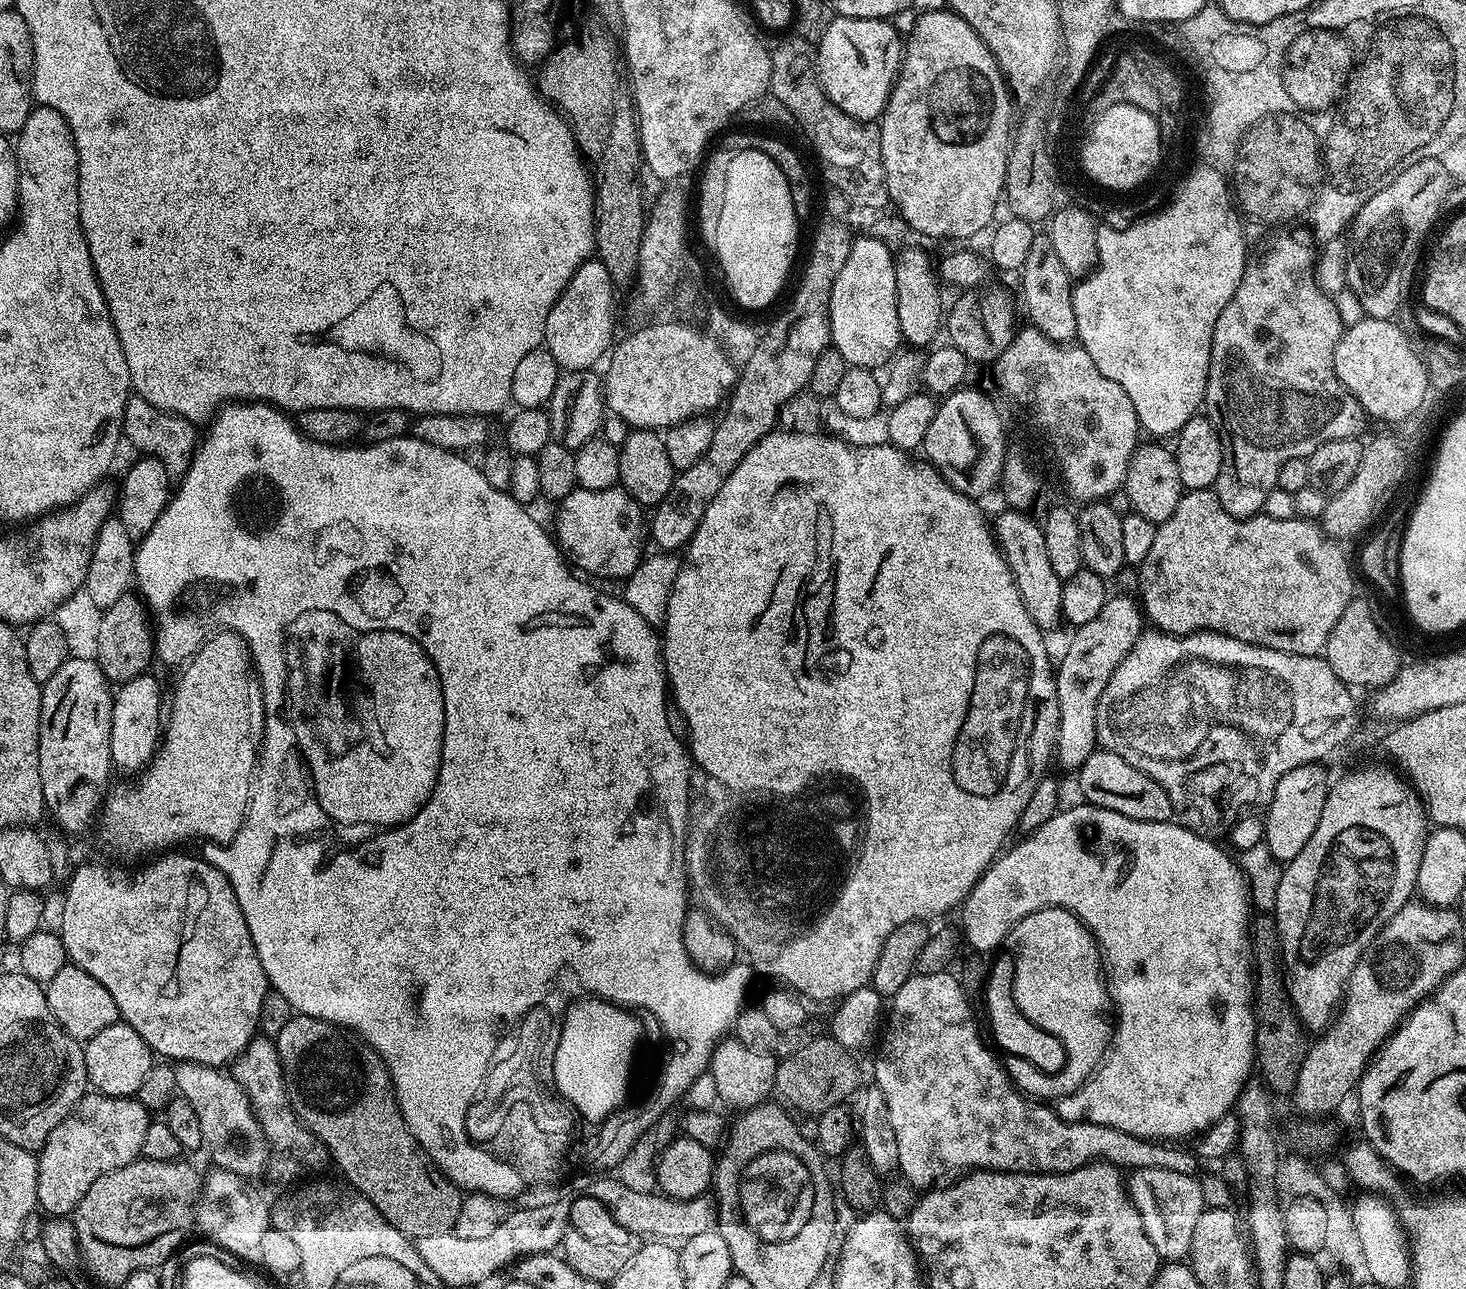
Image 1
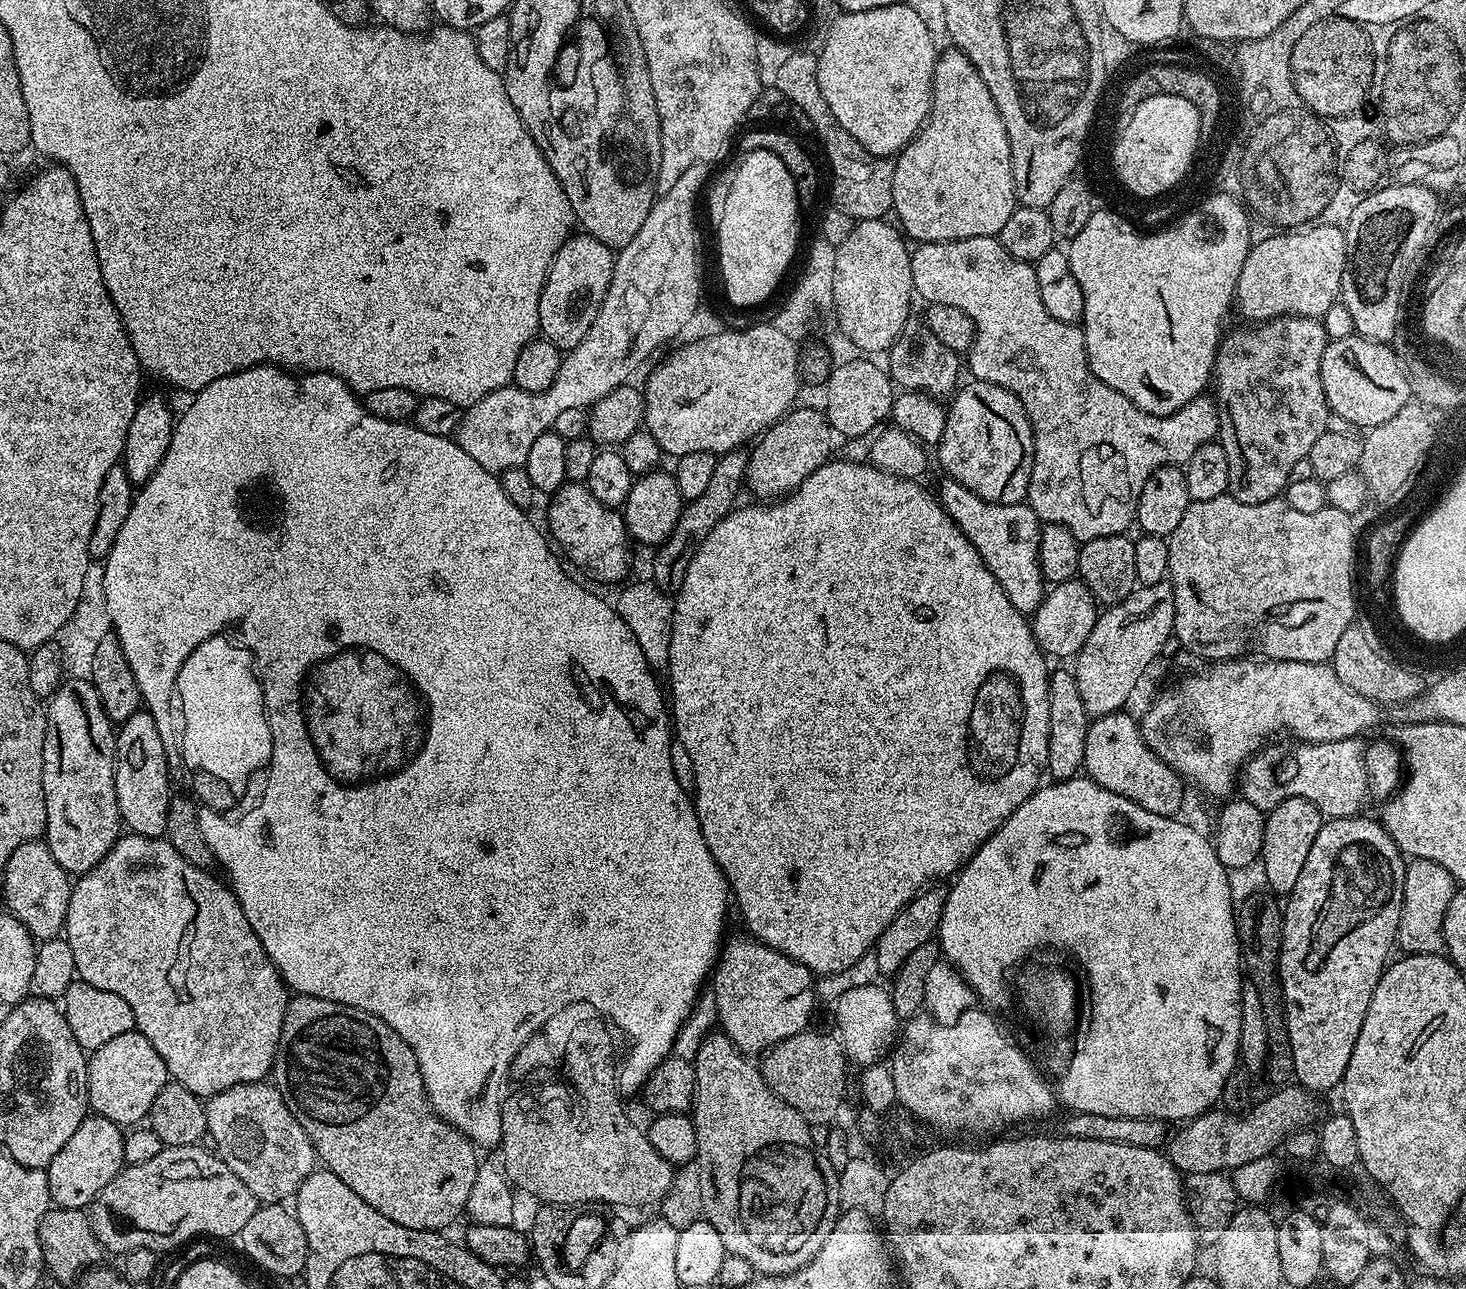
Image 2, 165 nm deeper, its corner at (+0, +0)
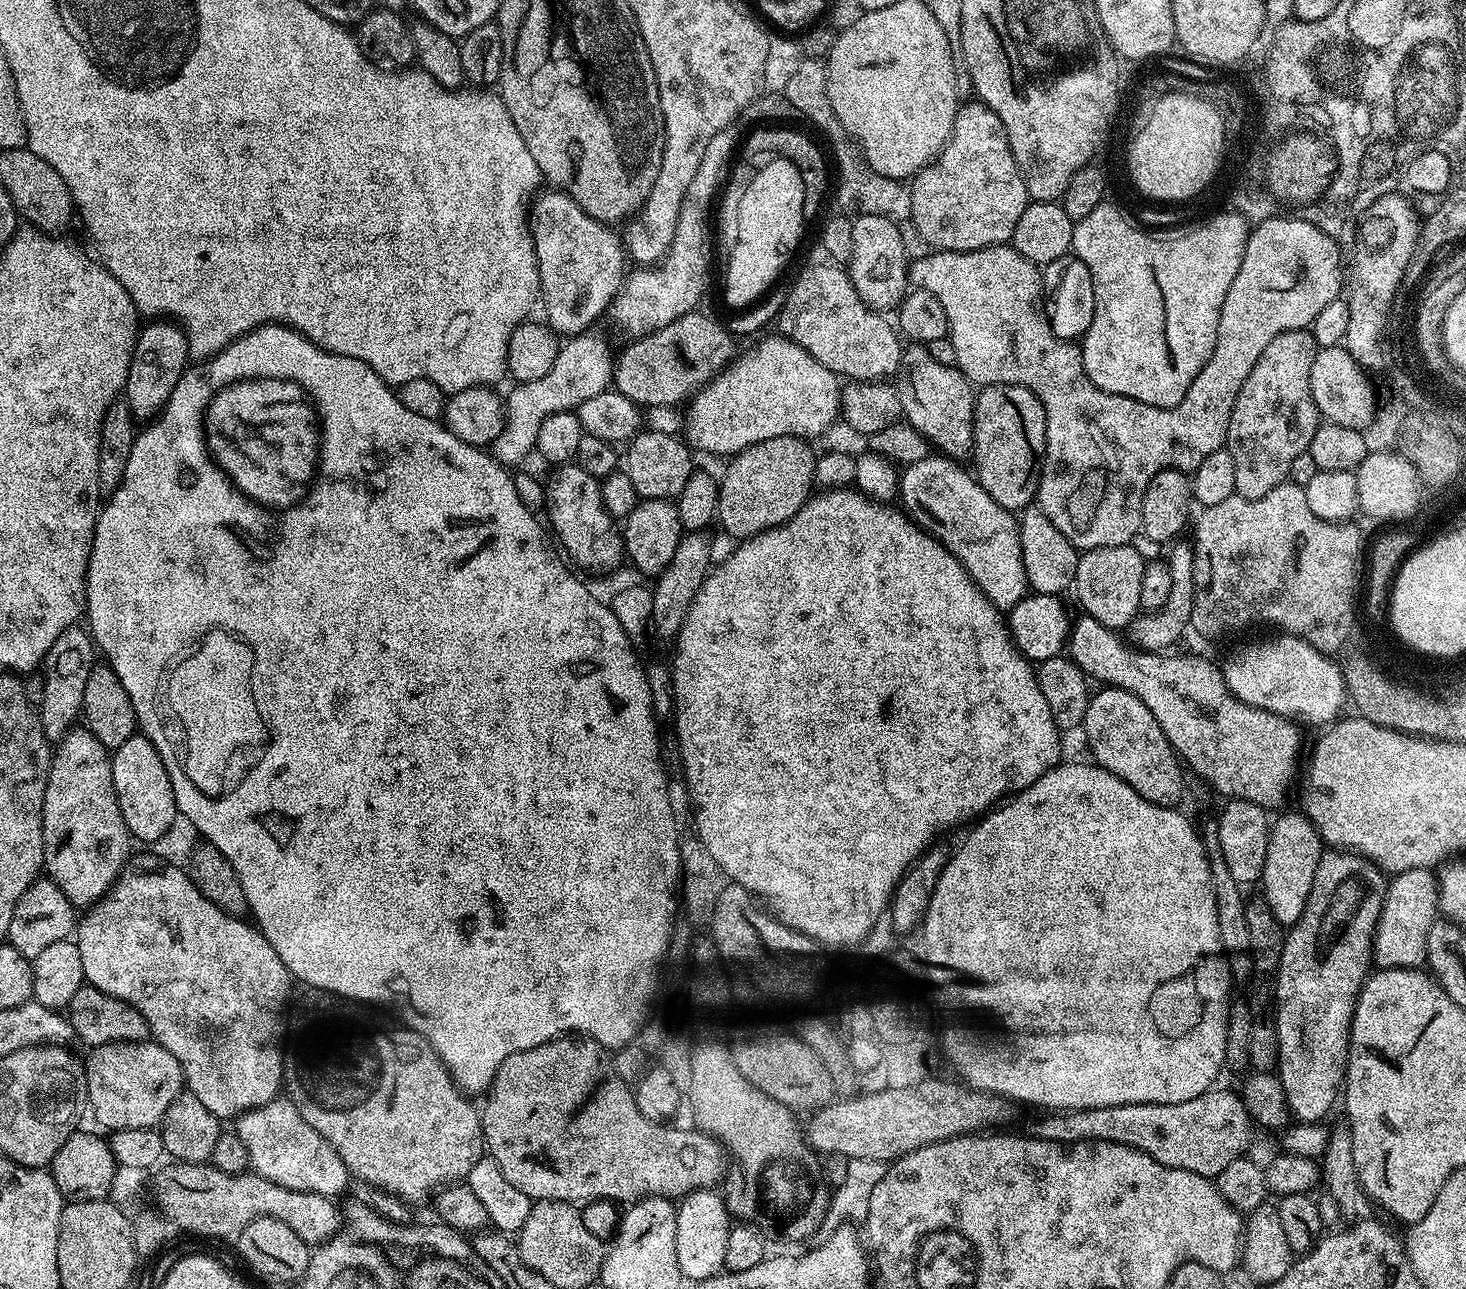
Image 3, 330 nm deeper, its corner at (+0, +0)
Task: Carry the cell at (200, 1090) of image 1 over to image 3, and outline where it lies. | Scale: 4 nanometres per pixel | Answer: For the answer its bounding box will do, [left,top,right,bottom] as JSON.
[237,1098,350,1199]

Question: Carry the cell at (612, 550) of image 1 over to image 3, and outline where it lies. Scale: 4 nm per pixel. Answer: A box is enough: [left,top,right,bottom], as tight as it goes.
[544,462,626,576]

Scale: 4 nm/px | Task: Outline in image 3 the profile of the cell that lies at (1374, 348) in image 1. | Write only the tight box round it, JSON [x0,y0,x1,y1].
[1310,347,1374,430]

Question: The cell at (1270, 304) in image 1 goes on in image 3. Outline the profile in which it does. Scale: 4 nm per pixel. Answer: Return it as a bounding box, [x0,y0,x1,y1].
[1226,328,1322,500]

